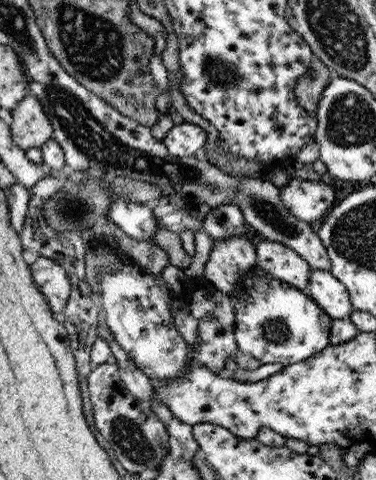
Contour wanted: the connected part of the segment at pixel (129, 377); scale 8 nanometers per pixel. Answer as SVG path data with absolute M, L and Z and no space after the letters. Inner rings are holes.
M100 322L98 326L96 326L95 331L96 336L104 339L104 341L108 343L111 352L110 359L117 365L120 380L122 384L124 384L124 388L126 388L132 396L138 398L140 403L149 403L150 398L155 394L154 384L147 376L144 376L142 372L139 372L134 367L130 358L126 356L126 352L124 352L124 350L118 346L116 340L112 338L110 331L106 328L106 324Z

